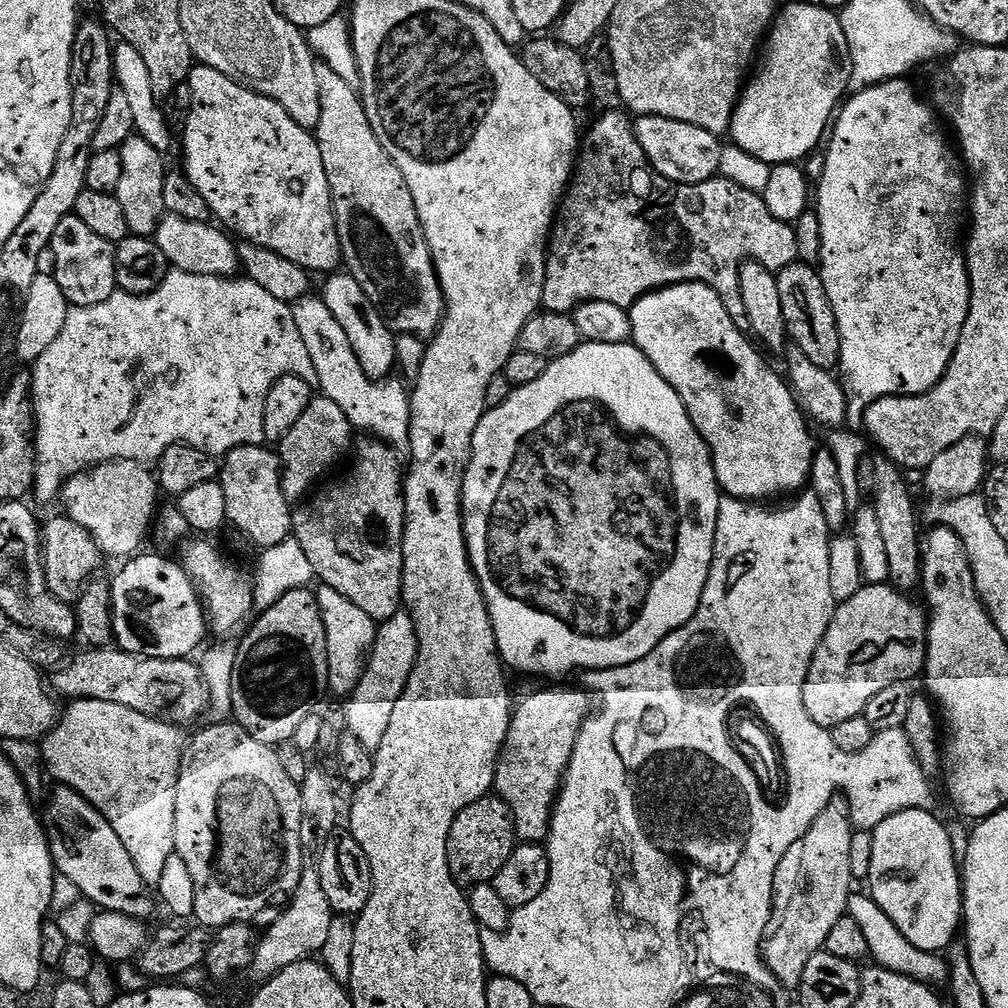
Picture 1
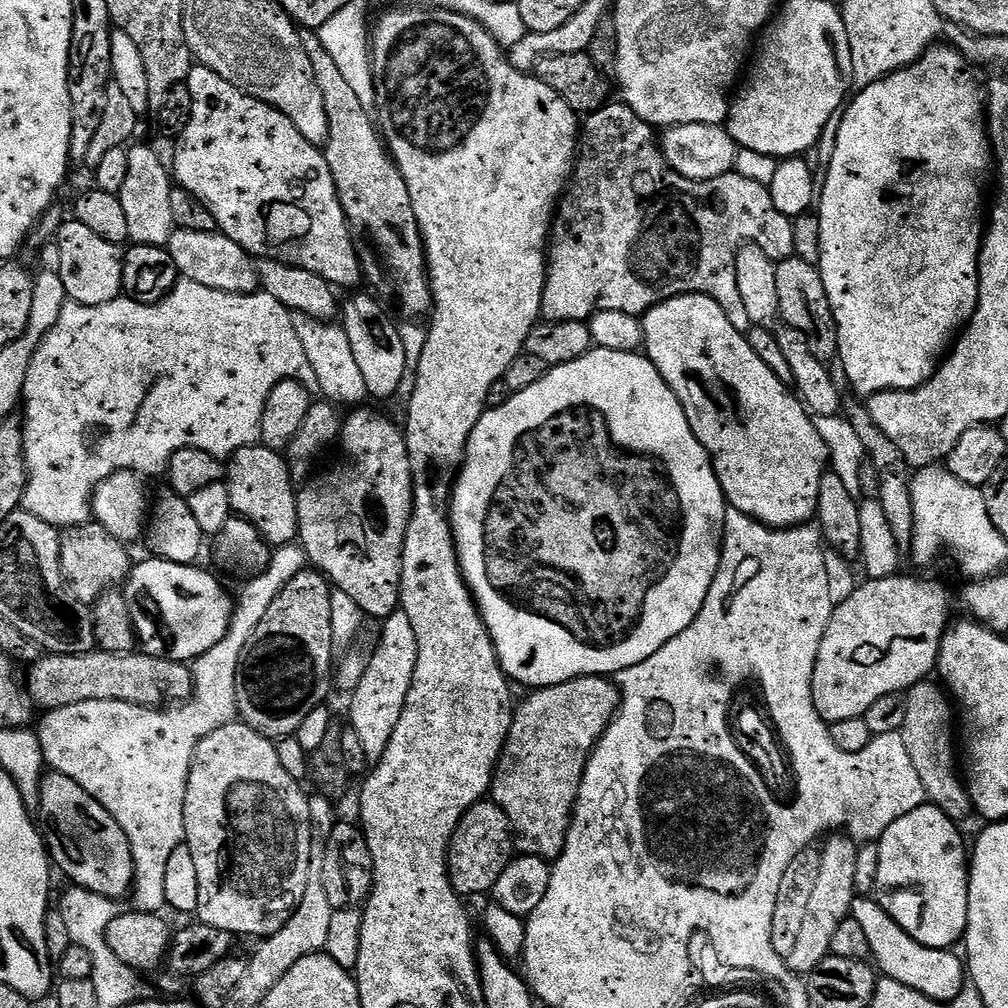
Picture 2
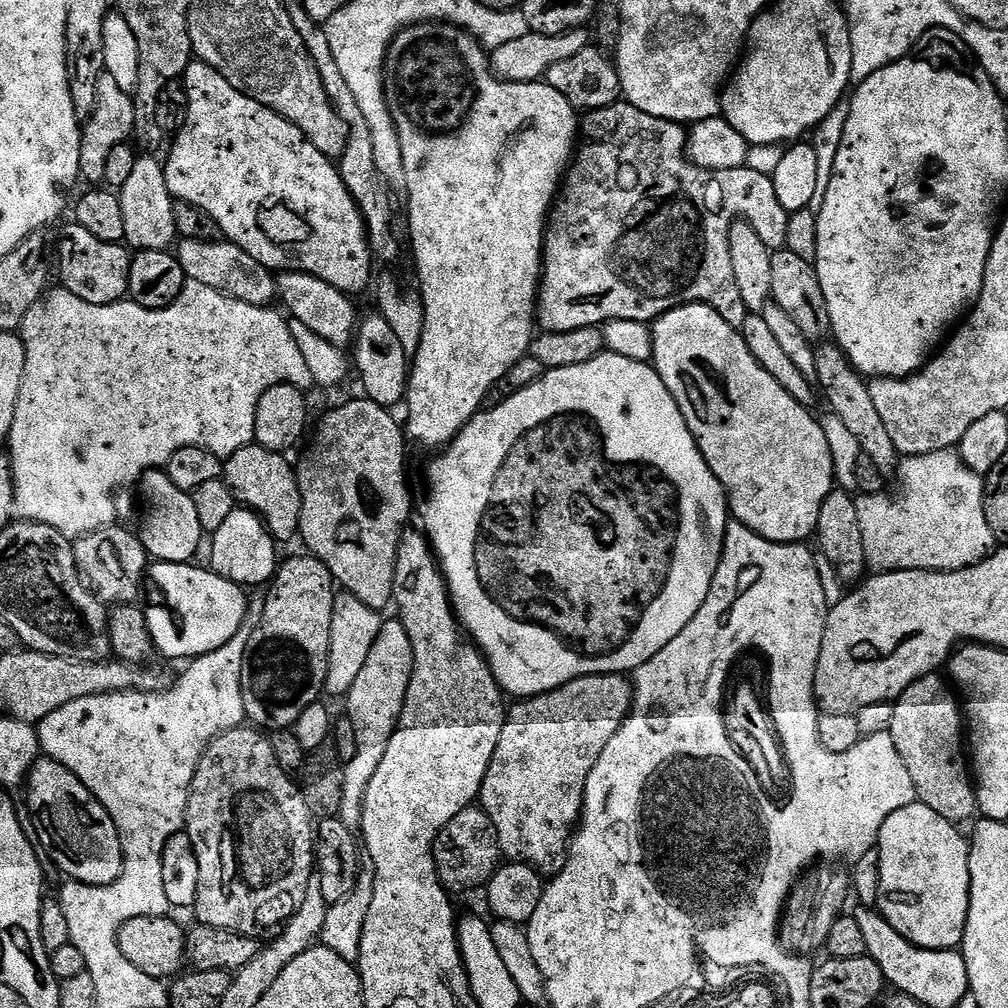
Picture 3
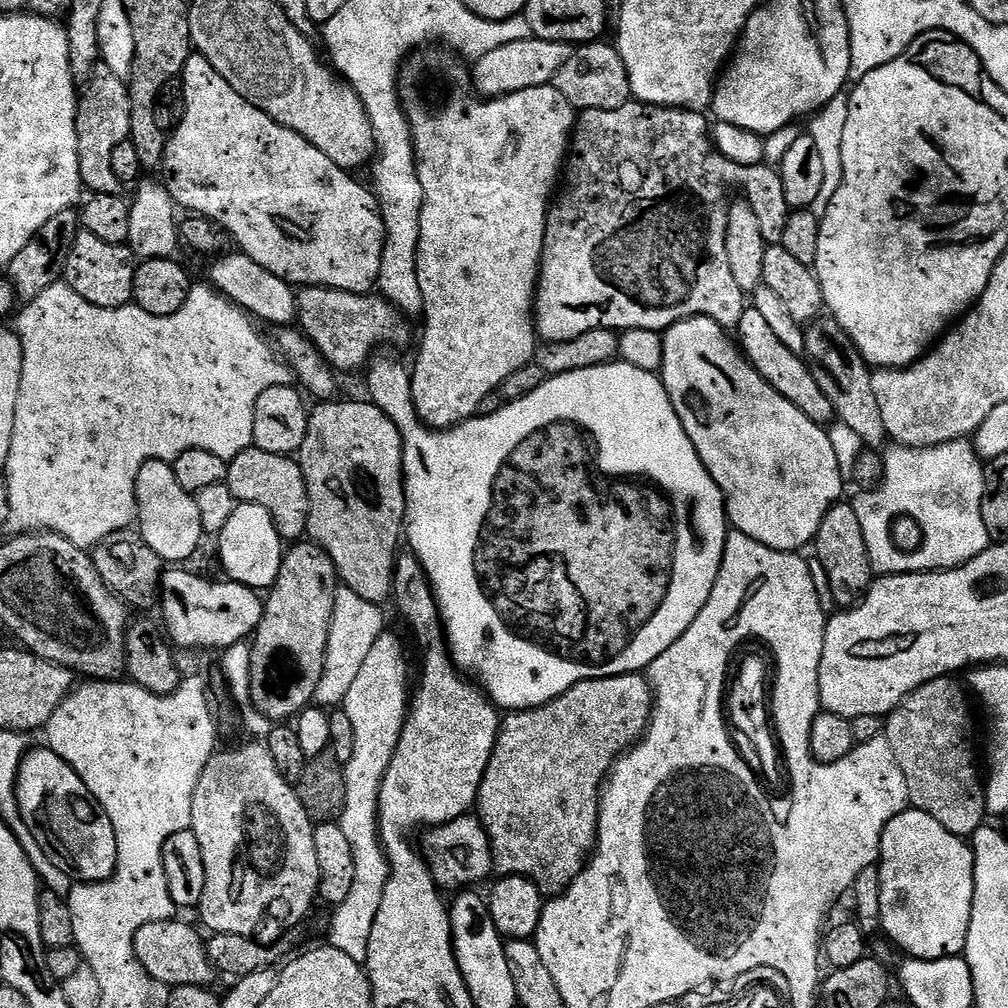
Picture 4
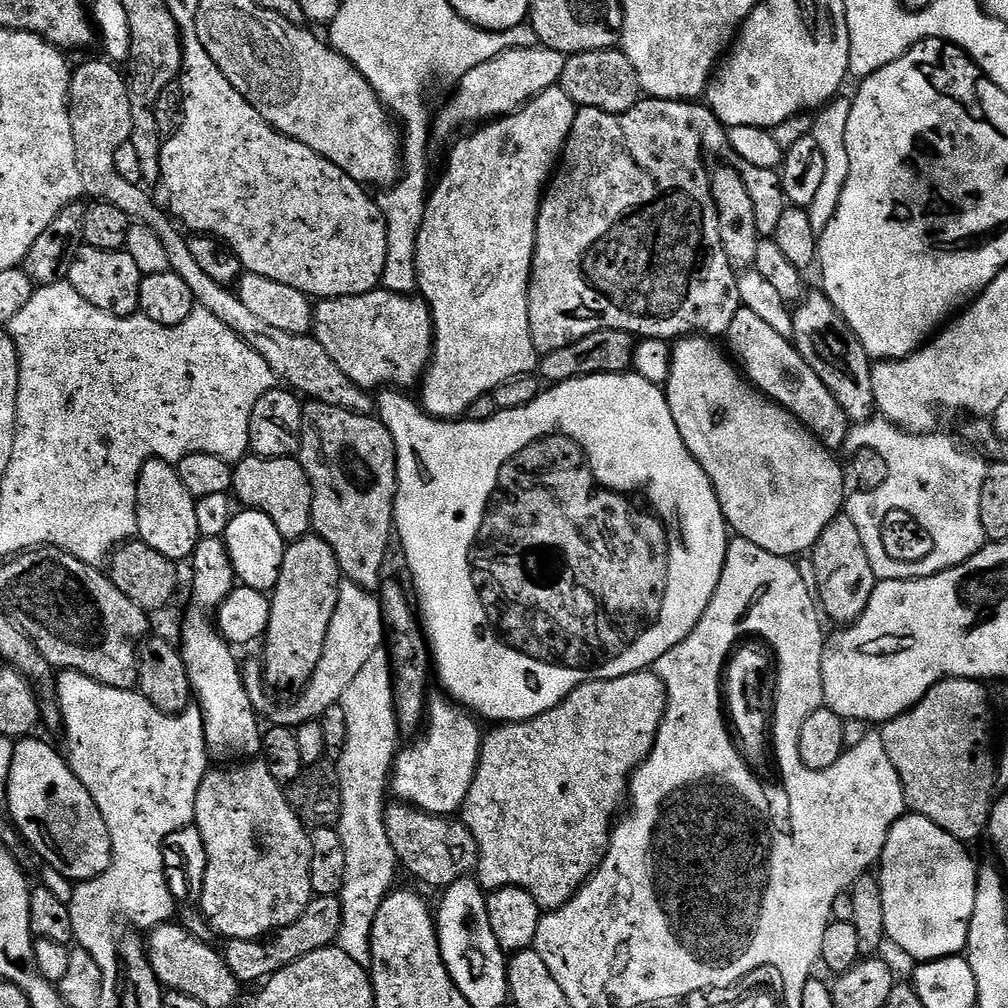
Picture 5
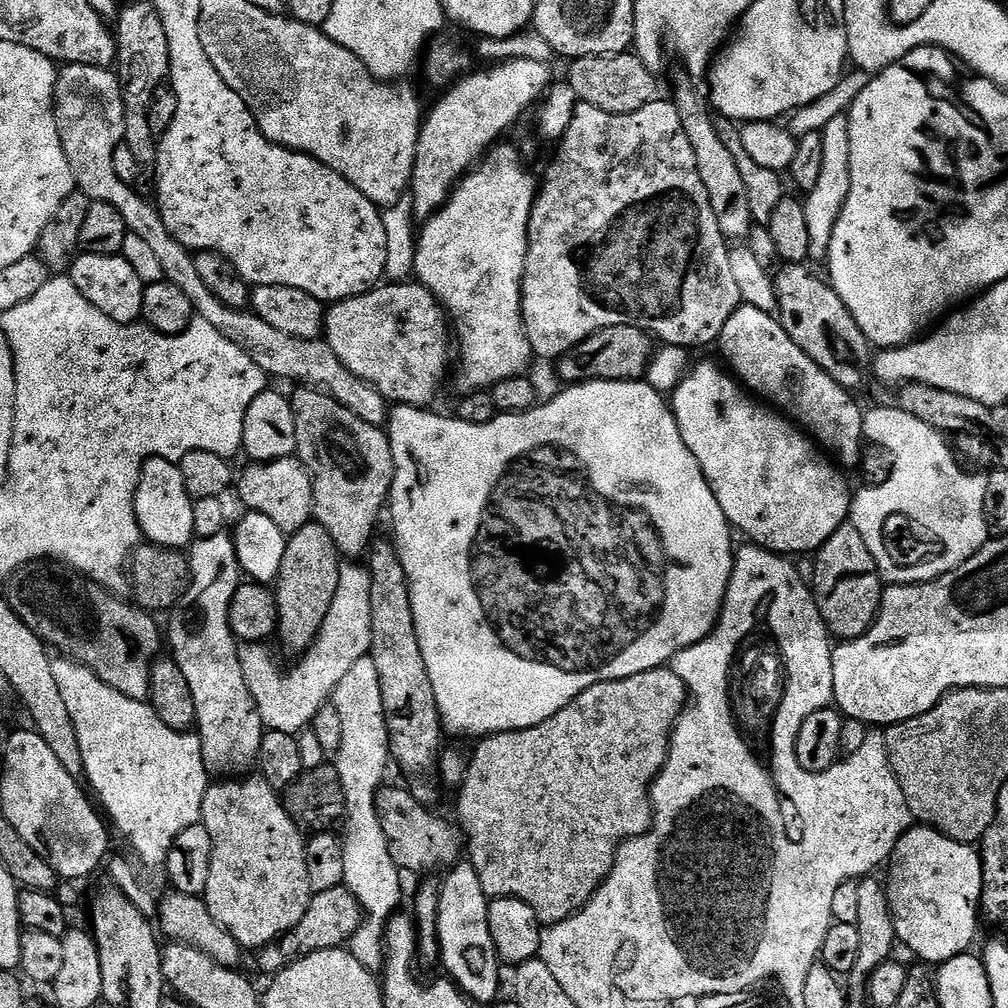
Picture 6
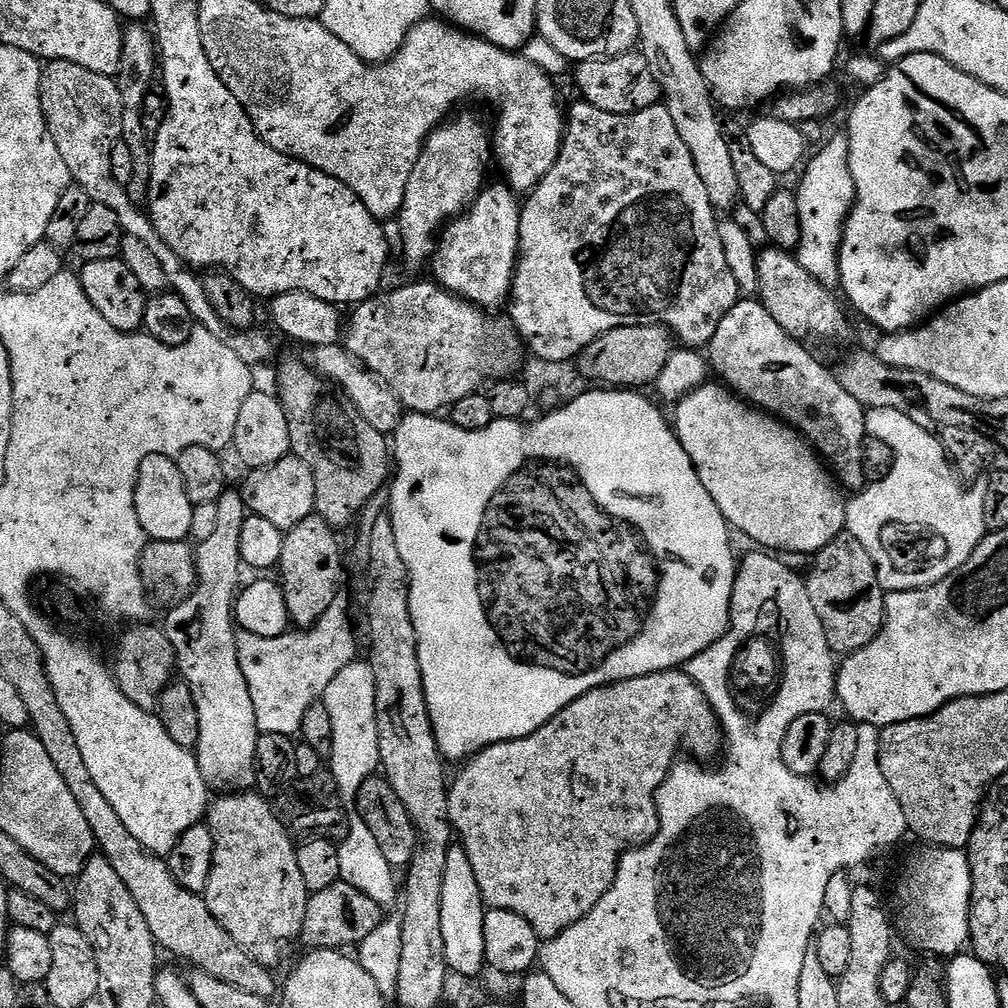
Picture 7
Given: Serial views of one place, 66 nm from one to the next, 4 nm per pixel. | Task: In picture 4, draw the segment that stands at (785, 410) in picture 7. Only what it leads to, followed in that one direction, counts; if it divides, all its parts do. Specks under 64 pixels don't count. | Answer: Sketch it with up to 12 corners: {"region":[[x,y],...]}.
{"region":[[755,306],[738,347],[782,398],[821,426],[832,403],[811,367],[778,342]]}

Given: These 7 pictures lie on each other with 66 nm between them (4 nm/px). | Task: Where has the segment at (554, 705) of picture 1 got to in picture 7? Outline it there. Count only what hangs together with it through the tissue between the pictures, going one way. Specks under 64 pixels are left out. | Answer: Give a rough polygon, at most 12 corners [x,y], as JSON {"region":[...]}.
{"region":[[687,671],[582,694],[477,752],[450,822],[488,908],[544,942],[658,834]]}

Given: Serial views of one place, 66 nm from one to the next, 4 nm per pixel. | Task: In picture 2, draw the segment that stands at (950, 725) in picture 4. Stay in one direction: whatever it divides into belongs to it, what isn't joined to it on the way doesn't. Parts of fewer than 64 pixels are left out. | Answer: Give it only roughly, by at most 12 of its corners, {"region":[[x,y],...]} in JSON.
{"region":[[925,678],[908,689],[904,745],[927,803],[973,807],[952,745],[954,708]]}

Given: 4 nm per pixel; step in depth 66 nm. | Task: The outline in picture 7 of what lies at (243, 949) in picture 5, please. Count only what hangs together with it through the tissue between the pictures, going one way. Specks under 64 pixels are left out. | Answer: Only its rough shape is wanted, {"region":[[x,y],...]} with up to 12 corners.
{"region":[[343,882],[308,897],[305,949],[348,950],[386,918]]}

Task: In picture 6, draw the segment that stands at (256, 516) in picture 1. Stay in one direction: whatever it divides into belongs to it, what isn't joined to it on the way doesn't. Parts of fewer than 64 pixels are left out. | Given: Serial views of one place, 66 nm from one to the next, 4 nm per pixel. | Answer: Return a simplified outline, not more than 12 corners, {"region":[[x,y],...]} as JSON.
{"region":[[296,456],[252,462],[240,500],[280,531],[313,519],[312,473]]}

